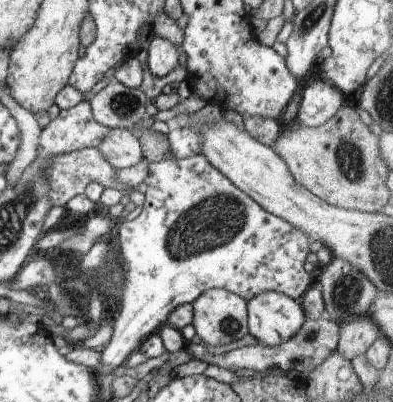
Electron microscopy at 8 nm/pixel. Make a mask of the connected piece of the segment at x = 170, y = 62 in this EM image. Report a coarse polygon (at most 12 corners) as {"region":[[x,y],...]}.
{"region":[[154,34],[147,69],[163,77],[179,64],[177,47]]}

